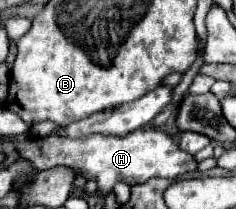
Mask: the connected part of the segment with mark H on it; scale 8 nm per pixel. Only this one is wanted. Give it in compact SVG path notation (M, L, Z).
M138 129L134 133L128 133L124 137L104 137L94 135L86 139L62 139L62 137L30 137L26 143L20 143L16 147L22 157L34 163L38 171L46 171L58 165L72 167L80 171L86 179L98 179L98 191L110 193L116 181L124 181L128 185L136 185L142 181L148 181L152 177L166 177L174 179L184 173L192 173L198 169L198 161L182 151L178 143L158 129Z

